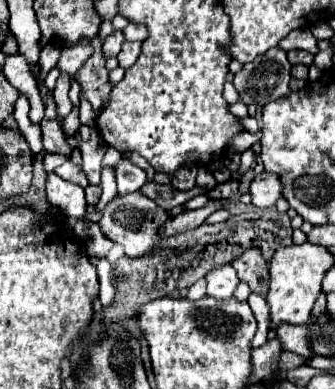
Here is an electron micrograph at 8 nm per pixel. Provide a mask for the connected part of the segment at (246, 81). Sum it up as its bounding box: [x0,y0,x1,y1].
[233,47,291,105]

